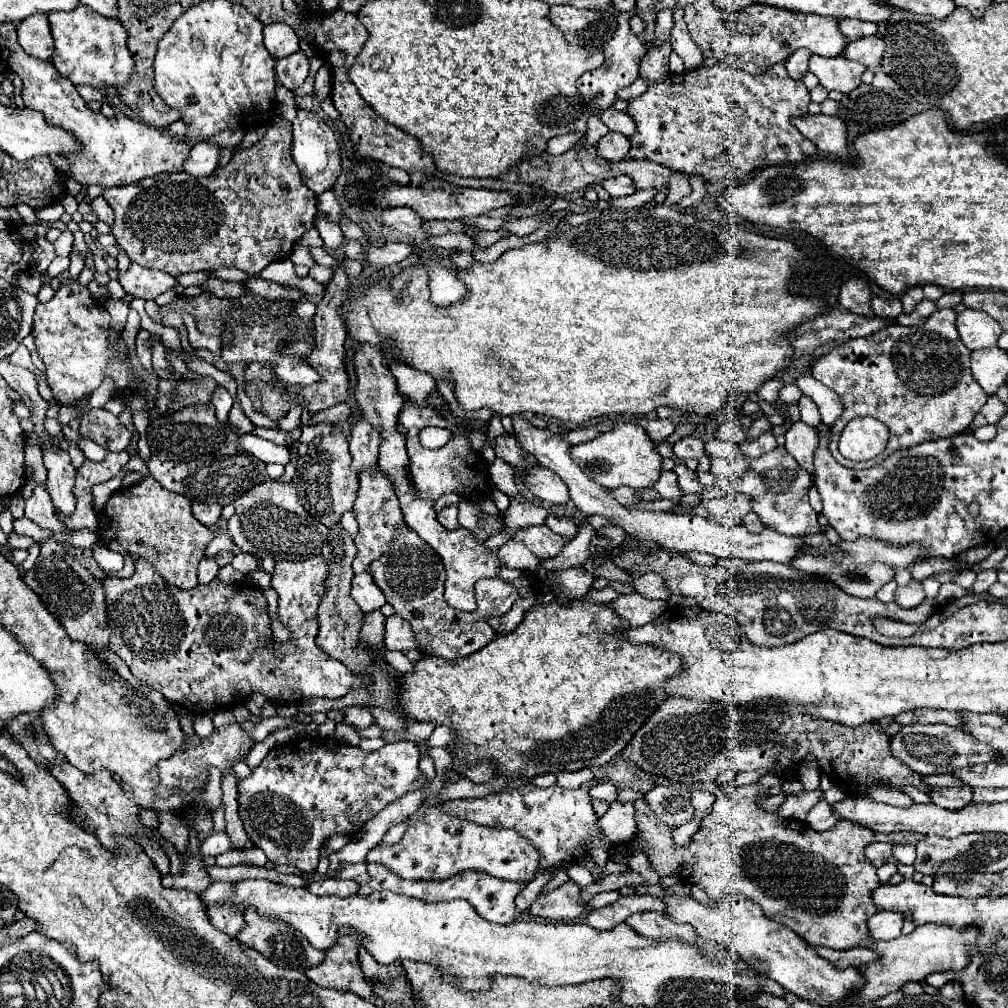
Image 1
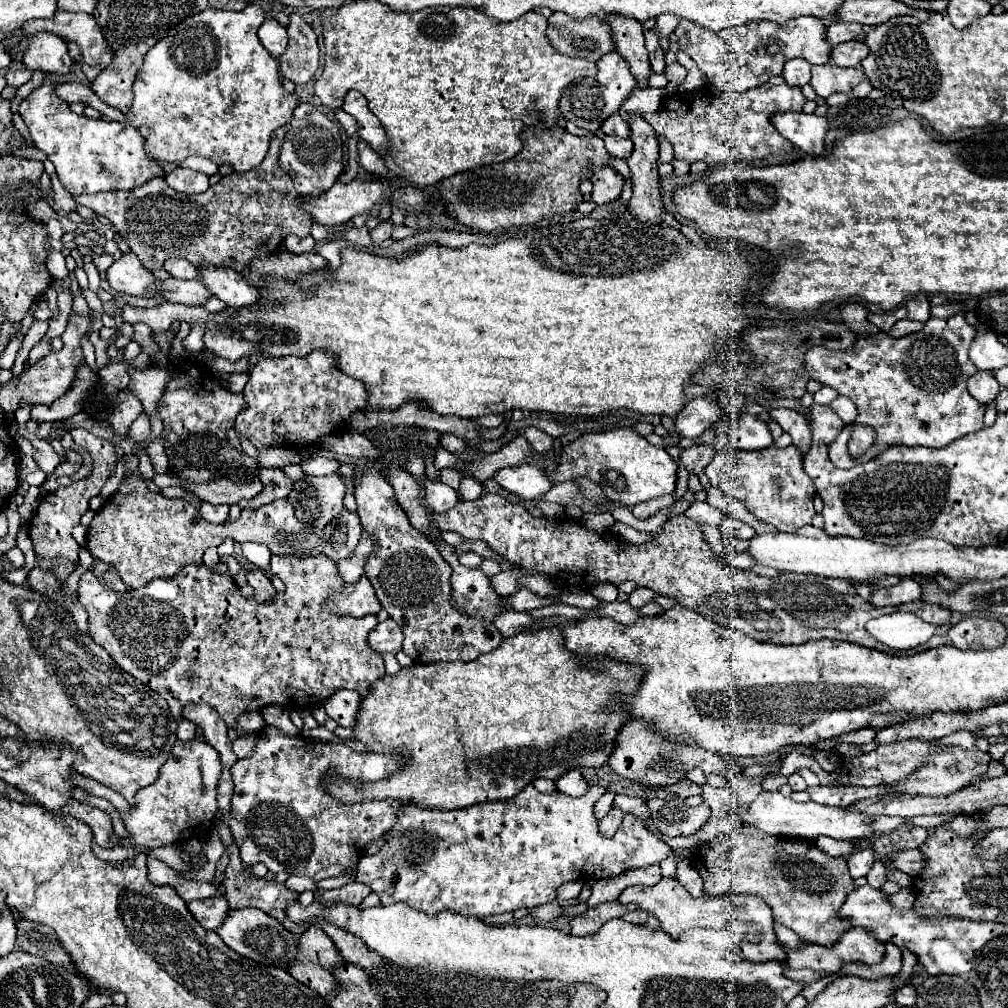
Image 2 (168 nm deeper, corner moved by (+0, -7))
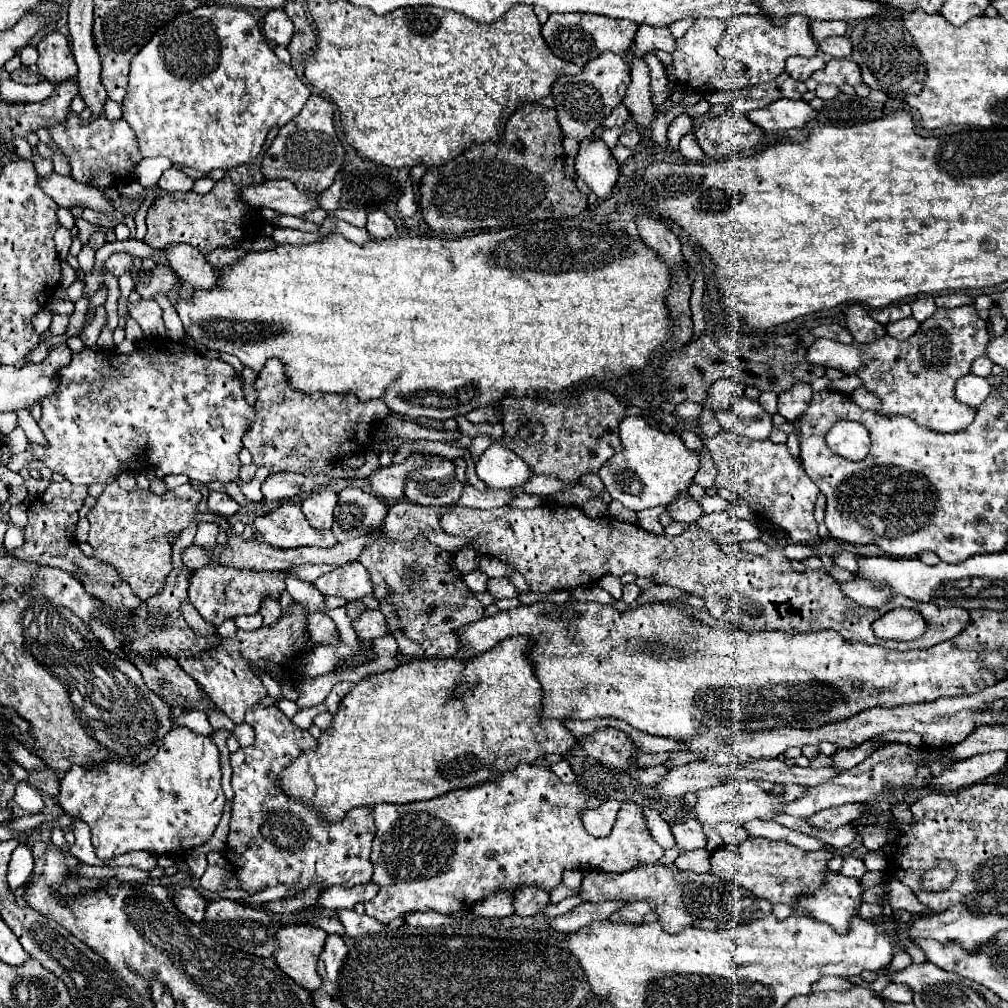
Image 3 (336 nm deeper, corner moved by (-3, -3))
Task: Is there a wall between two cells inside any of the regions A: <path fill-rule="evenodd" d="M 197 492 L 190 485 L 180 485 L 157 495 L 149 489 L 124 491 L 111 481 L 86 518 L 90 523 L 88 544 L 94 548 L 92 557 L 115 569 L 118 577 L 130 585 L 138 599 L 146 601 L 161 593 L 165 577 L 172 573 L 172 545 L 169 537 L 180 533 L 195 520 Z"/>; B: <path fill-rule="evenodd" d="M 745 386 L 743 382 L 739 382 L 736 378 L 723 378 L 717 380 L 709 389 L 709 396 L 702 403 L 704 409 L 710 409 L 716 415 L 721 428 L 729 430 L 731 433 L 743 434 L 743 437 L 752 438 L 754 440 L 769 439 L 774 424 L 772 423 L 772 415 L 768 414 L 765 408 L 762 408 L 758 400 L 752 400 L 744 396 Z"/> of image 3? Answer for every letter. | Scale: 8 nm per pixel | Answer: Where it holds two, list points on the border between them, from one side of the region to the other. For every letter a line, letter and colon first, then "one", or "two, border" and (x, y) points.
A: one
B: two, border (743, 395), (738, 397), (730, 407), (713, 411)

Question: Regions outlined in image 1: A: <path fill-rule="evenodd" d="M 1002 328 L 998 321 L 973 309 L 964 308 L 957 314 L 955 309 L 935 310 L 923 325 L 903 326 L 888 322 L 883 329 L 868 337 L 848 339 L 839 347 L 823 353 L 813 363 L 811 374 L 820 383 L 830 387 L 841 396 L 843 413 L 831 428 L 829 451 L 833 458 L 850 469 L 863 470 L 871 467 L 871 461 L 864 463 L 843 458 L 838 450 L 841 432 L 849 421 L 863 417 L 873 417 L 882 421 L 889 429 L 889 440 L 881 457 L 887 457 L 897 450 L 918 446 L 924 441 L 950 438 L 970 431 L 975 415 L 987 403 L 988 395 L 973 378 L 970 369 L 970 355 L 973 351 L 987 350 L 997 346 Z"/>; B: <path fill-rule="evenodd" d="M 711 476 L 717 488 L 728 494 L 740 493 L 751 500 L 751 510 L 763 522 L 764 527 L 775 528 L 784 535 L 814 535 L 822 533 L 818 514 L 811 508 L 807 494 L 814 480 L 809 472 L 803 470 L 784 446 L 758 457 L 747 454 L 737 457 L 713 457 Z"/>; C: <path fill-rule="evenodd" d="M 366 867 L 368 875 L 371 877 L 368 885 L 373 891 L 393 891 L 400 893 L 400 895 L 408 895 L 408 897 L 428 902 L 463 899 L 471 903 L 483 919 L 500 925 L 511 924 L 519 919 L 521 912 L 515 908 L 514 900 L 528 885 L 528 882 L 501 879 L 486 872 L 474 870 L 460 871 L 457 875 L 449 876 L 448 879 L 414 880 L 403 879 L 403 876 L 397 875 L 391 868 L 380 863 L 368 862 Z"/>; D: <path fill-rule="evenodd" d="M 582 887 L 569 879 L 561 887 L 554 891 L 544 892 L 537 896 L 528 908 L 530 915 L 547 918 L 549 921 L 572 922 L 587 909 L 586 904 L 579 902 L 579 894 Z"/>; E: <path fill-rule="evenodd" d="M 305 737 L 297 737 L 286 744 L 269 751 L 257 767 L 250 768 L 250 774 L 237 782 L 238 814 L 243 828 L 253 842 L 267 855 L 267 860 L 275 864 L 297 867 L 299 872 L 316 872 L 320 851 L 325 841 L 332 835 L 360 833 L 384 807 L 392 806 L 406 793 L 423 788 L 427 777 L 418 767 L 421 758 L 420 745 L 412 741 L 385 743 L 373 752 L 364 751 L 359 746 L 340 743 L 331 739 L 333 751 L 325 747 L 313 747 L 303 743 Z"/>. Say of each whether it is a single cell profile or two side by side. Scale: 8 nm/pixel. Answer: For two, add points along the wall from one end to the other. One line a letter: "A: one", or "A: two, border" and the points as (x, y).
A: two, border (958, 314), (955, 321), (958, 335), (964, 345), (972, 351)
B: one
C: one
D: one
E: one

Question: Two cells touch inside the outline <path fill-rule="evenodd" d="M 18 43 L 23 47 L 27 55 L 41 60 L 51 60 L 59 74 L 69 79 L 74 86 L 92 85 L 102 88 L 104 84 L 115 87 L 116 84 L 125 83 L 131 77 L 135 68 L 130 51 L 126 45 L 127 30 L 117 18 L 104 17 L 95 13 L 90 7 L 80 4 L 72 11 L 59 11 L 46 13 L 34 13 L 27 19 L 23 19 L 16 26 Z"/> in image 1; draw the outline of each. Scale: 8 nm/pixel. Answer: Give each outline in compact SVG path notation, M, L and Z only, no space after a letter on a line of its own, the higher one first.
M80 4L72 11L49 12L48 20L54 40L54 52L50 60L59 74L69 79L74 86L102 88L106 84L115 87L131 77L135 62L126 45L127 30L117 18L104 17Z
M34 13L27 19L23 19L16 26L18 43L23 47L27 55L36 59L50 60L54 52L54 40L52 37L48 14Z

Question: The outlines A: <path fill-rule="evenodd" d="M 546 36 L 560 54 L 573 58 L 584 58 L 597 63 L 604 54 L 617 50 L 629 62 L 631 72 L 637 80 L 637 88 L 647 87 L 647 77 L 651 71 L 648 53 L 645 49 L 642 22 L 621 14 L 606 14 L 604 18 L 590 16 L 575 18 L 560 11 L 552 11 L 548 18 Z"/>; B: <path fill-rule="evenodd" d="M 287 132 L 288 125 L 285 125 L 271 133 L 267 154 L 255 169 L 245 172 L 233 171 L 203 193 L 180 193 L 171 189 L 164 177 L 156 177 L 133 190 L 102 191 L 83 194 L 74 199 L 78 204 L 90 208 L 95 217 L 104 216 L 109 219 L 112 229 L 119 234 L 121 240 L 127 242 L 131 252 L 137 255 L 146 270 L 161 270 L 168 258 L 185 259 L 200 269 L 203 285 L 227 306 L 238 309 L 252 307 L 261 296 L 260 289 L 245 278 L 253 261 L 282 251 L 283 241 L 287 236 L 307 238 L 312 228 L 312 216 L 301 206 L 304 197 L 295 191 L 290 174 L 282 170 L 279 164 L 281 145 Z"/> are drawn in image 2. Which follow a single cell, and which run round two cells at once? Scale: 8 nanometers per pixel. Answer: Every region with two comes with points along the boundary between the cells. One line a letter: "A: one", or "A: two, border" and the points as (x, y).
A: two, border (603, 18), (611, 32), (614, 48)
B: two, border (199, 268), (206, 264), (215, 267), (230, 267), (244, 275)

